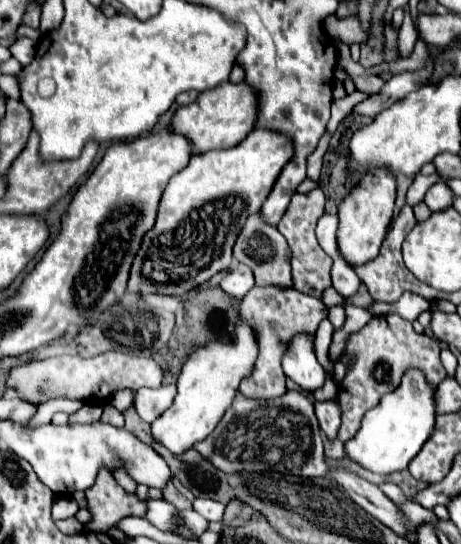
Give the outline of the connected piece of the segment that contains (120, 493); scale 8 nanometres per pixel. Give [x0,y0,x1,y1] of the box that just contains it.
[86,470,148,528]

